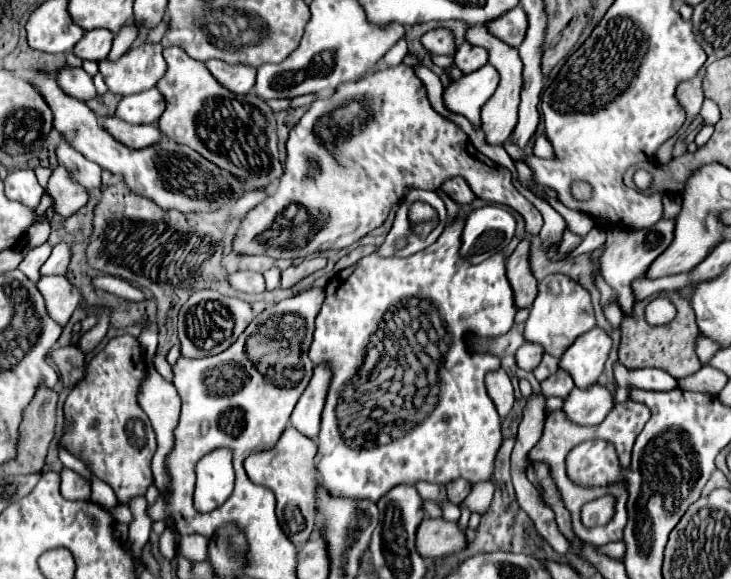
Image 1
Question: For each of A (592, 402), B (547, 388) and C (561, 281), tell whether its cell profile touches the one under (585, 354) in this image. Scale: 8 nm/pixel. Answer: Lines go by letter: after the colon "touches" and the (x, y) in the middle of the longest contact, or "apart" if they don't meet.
A: touches (585, 388)
B: touches (570, 375)
C: touches (576, 339)

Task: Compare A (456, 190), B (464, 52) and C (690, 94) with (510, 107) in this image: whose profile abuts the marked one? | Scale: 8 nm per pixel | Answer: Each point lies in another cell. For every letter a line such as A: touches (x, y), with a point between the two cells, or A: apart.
A: apart
B: touches (483, 46)
C: apart

